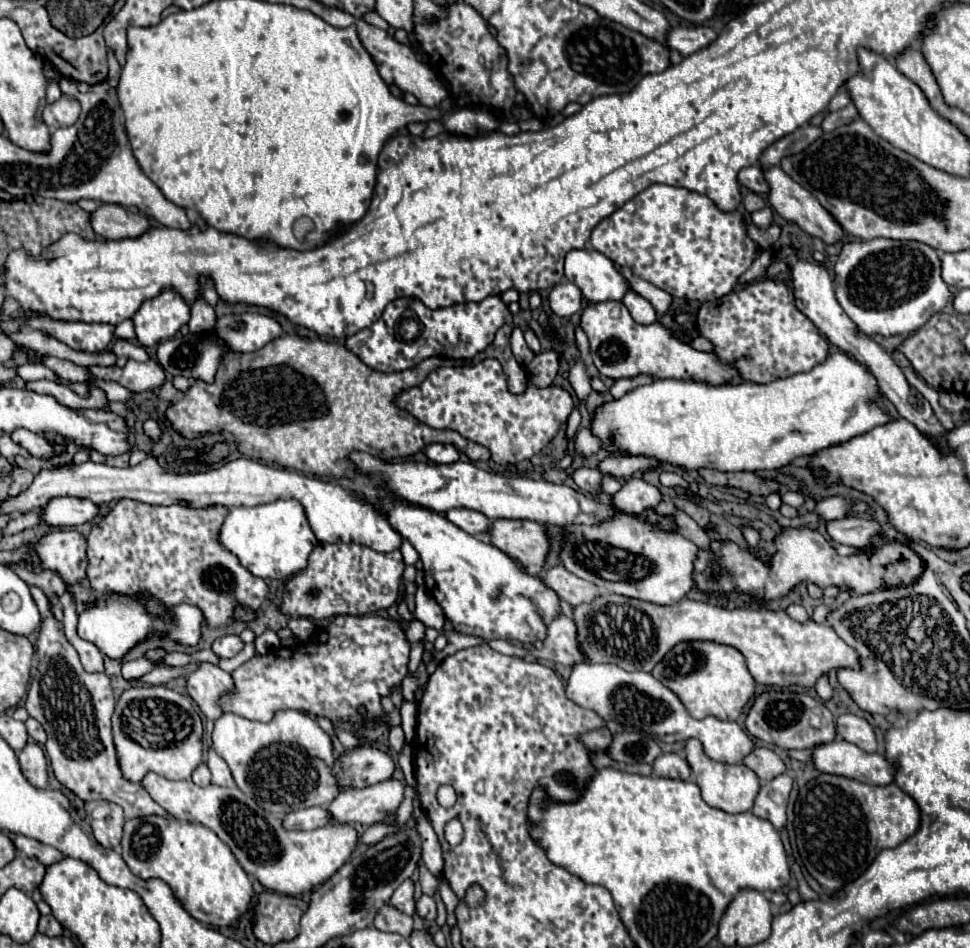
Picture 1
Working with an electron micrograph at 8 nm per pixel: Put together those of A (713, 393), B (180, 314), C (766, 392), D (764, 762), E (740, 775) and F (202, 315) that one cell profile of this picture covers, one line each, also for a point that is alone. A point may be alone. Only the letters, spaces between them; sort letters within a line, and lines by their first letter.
A C
B
D
E
F

